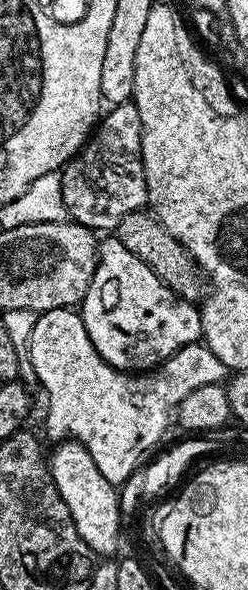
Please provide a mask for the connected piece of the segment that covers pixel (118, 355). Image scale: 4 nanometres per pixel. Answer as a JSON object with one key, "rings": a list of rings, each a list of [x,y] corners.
{"rings":[[[114,235],[107,237],[98,242],[99,257],[95,261],[95,270],[93,277],[89,283],[83,300],[81,302],[81,316],[85,323],[85,331],[89,331],[89,339],[93,343],[93,347],[97,347],[97,355],[101,355],[101,359],[105,359],[105,363],[109,363],[114,369],[121,369],[124,373],[141,373],[150,371],[157,365],[168,361],[177,351],[181,351],[181,347],[196,344],[203,336],[203,328],[201,327],[201,315],[199,309],[192,302],[186,301],[183,297],[178,297],[173,290],[165,287],[165,283],[161,283],[161,279],[157,279],[157,275],[148,267],[141,259],[137,259],[137,255],[133,255],[133,251],[129,251],[129,247],[125,247],[125,243],[121,243],[119,238]]]}

